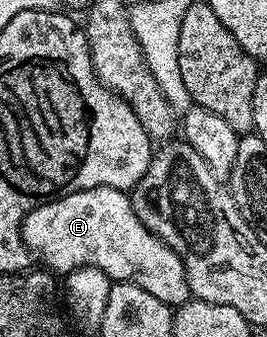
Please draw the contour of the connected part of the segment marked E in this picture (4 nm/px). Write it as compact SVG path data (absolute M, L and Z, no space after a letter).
M99 186L91 190L79 190L56 200L48 200L25 215L21 223L21 237L34 257L42 260L44 267L54 274L68 274L78 268L98 268L113 282L134 284L159 302L170 306L180 306L190 299L187 274L183 262L175 250L171 250L155 234L143 226L133 209L132 199L120 188Z

